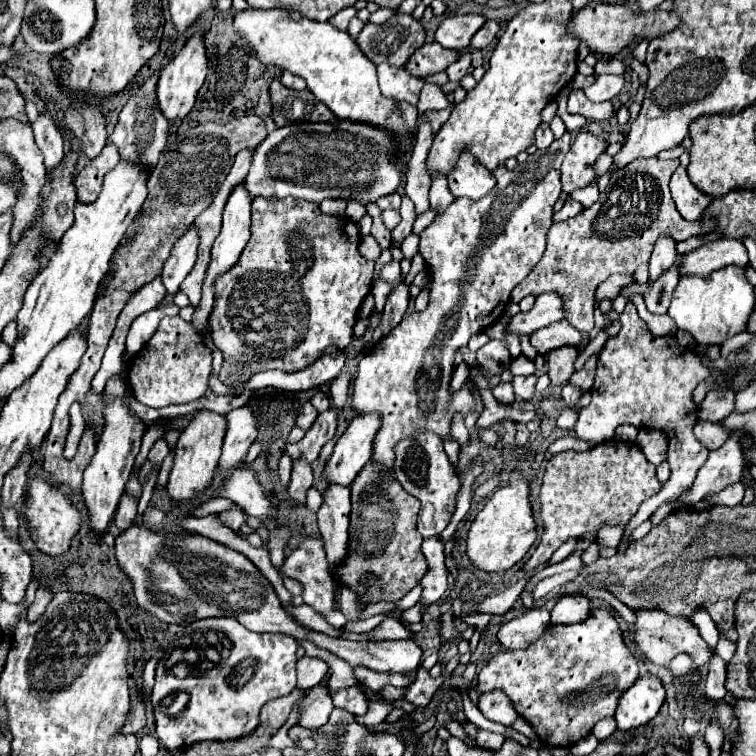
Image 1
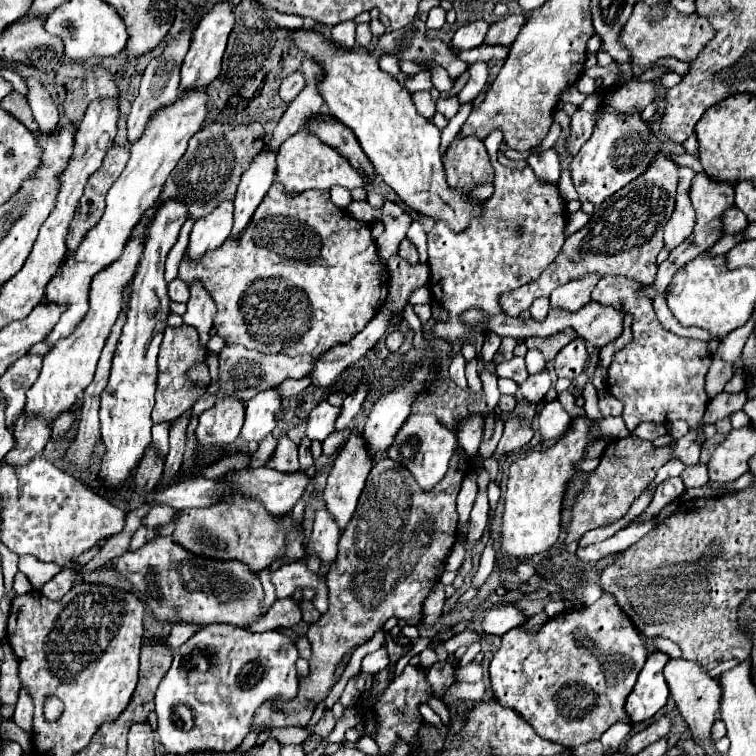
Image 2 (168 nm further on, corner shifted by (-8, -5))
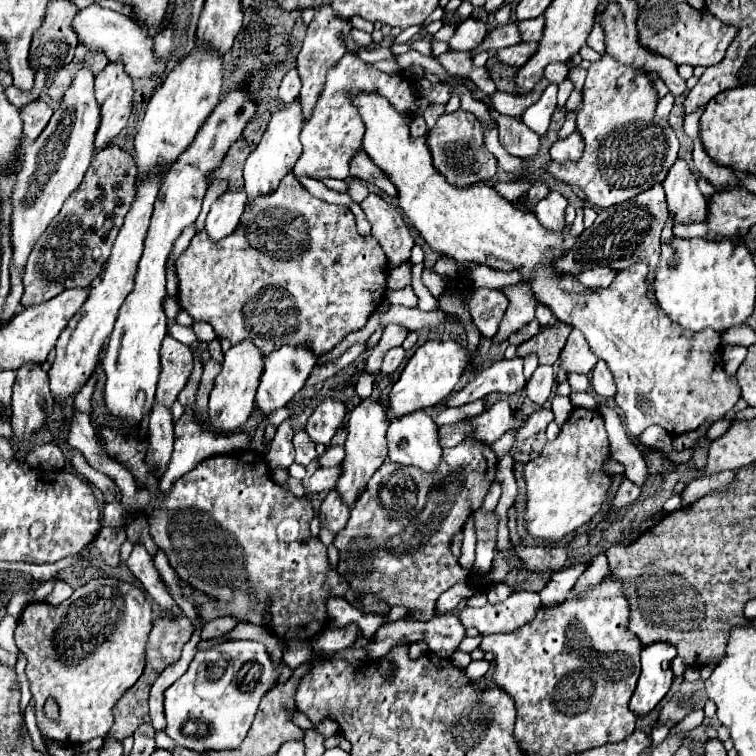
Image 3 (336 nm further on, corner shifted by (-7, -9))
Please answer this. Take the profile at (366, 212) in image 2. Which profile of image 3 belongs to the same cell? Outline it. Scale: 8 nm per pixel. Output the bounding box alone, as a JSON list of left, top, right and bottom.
[362,194,414,264]

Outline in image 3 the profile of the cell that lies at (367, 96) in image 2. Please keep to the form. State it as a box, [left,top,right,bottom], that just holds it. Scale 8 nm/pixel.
[354,94,740,438]

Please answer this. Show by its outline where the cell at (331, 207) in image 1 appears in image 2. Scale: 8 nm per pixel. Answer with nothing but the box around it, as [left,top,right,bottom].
[329,188,351,210]

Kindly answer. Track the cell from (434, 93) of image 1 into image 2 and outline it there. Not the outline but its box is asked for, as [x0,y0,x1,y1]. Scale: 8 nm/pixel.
[413,92,435,118]

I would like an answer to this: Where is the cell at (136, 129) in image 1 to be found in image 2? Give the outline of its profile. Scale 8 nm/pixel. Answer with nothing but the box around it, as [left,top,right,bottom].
[127,30,191,144]

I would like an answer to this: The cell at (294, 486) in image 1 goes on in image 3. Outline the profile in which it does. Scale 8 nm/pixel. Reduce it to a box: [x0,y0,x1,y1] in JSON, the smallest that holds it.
[294,430,316,462]

